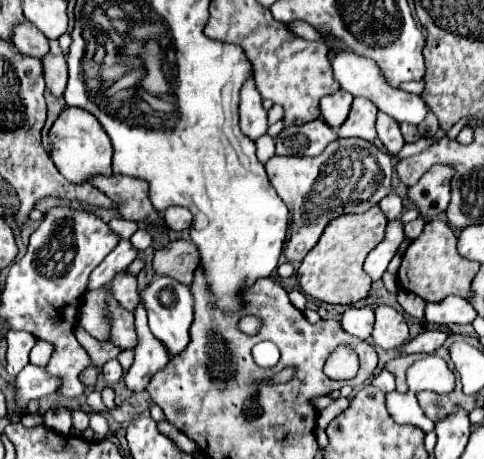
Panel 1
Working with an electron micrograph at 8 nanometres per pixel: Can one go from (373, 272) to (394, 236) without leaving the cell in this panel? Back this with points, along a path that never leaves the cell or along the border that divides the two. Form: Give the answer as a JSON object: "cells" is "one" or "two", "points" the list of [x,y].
{"cells":"one","points":[[384,253]]}

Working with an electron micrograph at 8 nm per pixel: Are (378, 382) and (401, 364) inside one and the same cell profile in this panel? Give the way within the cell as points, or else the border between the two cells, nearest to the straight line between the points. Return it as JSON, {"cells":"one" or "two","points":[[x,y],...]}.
{"cells":"two","points":[[385,370],[387,372],[391,372],[395,377],[395,391]]}

